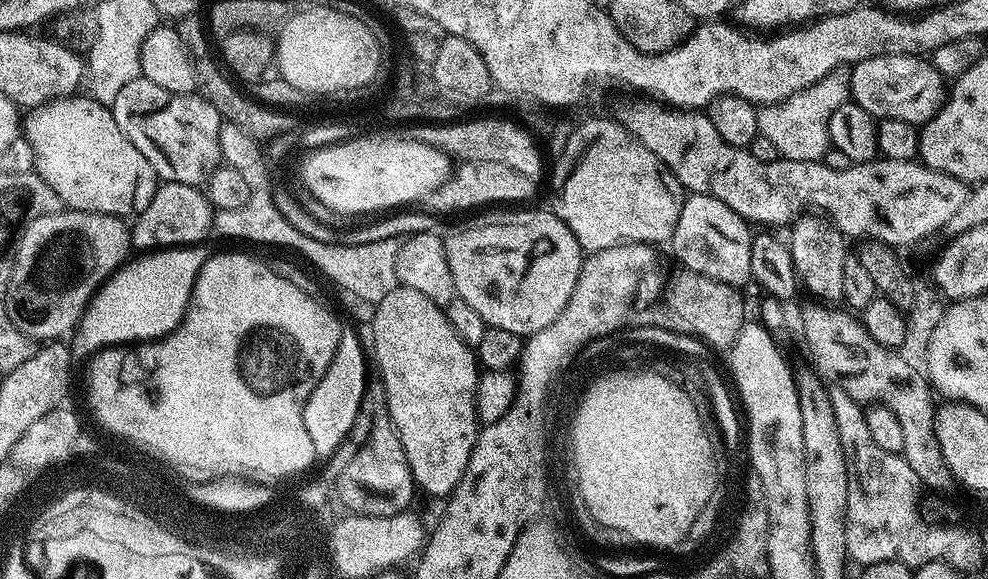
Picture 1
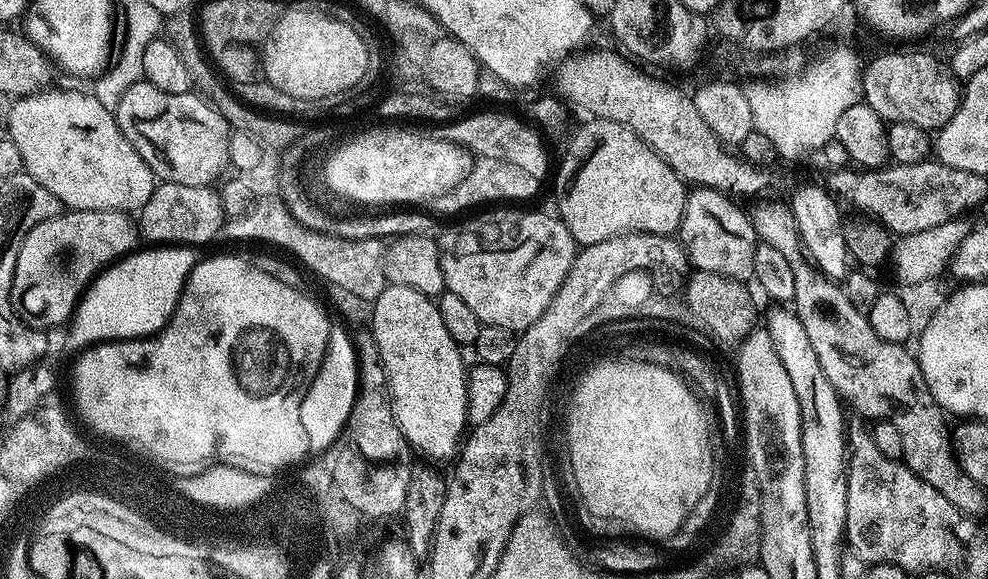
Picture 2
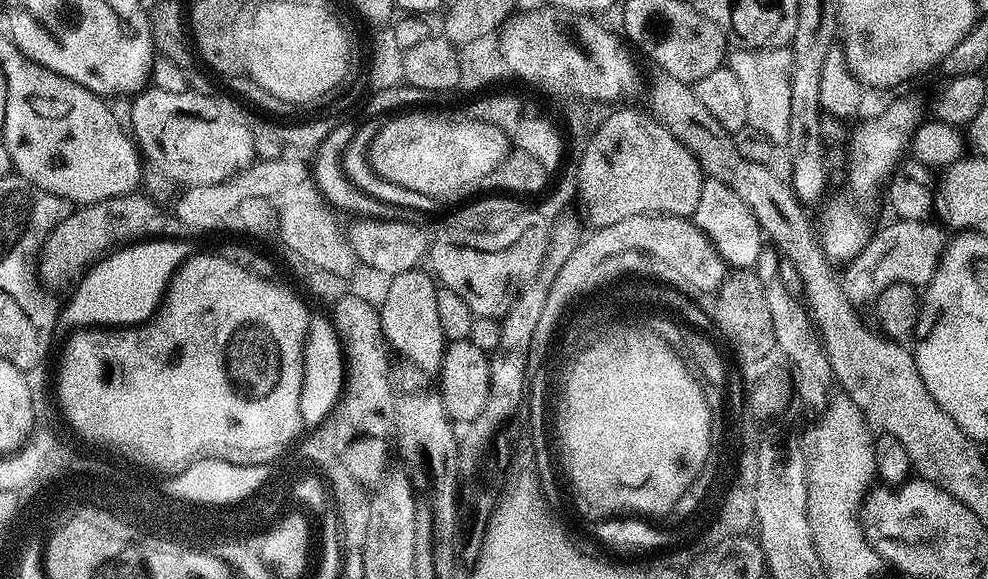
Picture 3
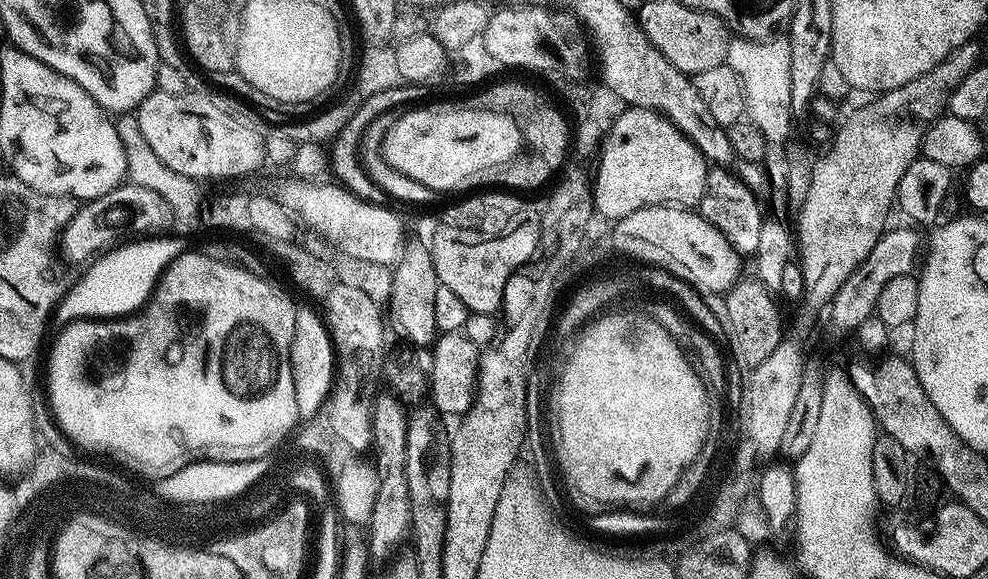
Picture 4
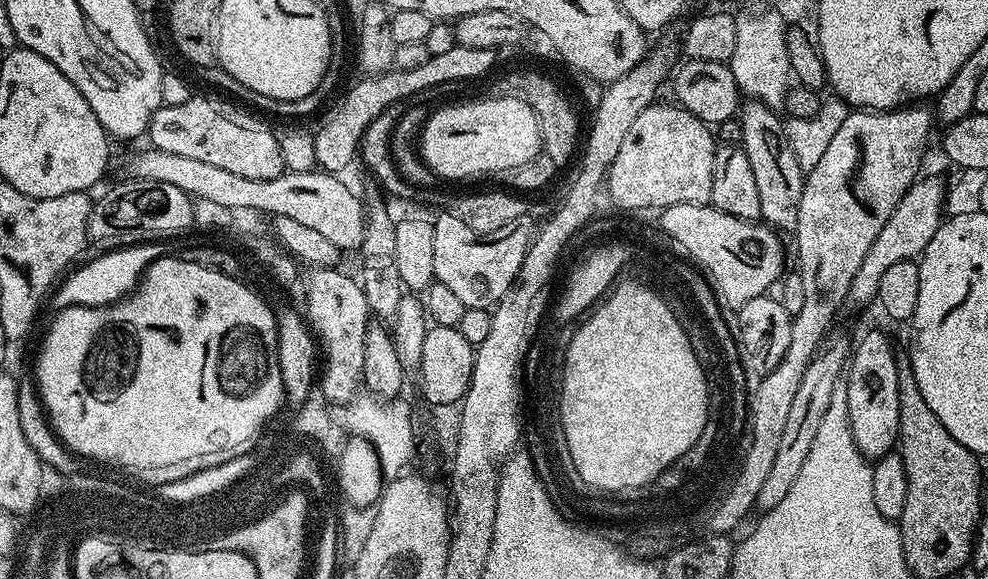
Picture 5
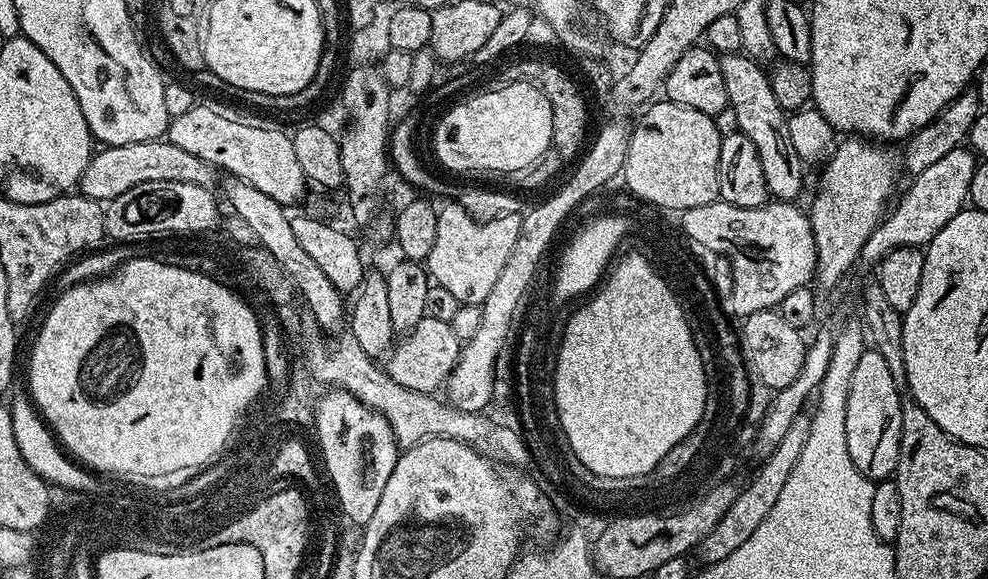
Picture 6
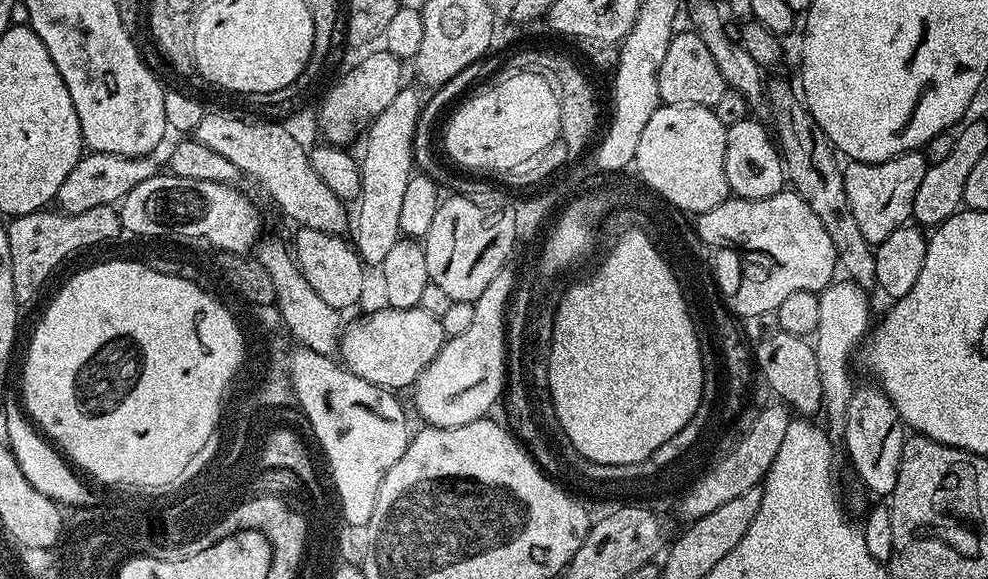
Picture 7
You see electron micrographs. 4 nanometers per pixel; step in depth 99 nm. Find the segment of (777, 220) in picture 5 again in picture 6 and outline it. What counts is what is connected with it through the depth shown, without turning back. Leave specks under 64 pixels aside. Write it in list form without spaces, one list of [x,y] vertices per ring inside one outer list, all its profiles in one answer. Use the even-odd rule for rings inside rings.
[[[743,51],[723,53],[720,56],[720,65],[722,66],[722,82],[726,82],[728,107],[732,108],[734,115],[738,117],[739,132],[746,134],[746,138],[750,138],[750,142],[754,142],[754,150],[758,150],[758,158],[762,161],[762,174],[766,174],[769,197],[780,202],[799,201],[800,191],[804,188],[806,164],[800,160],[797,151],[794,150],[793,143],[790,142],[789,127],[787,125],[789,113],[778,104],[774,91],[771,90],[769,73],[757,61],[745,56]]]

